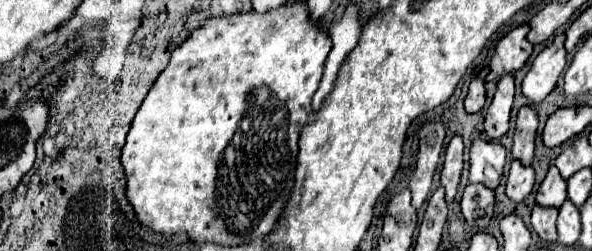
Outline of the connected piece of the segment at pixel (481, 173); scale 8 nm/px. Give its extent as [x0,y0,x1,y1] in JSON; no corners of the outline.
[469,140,505,190]

